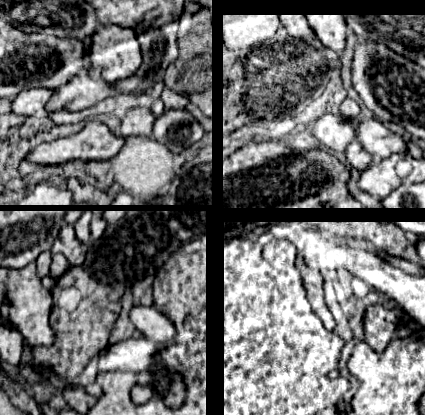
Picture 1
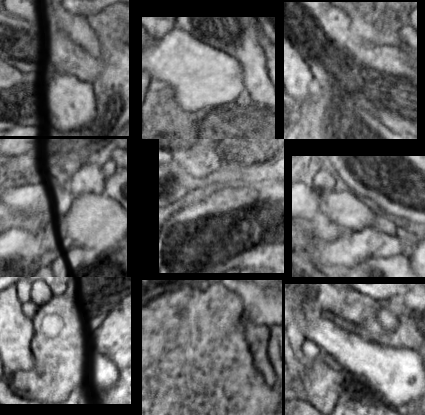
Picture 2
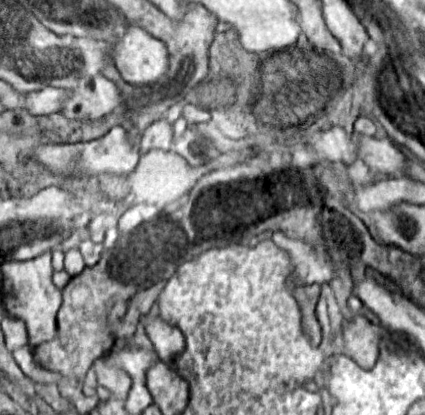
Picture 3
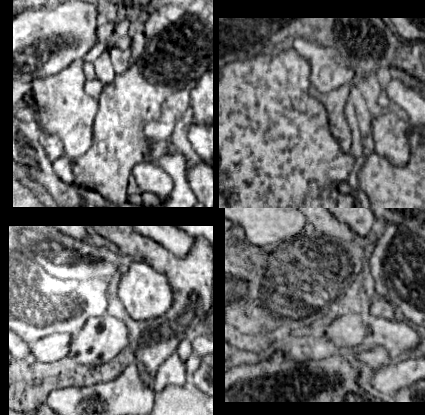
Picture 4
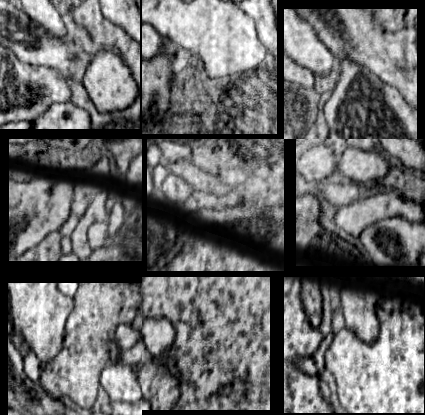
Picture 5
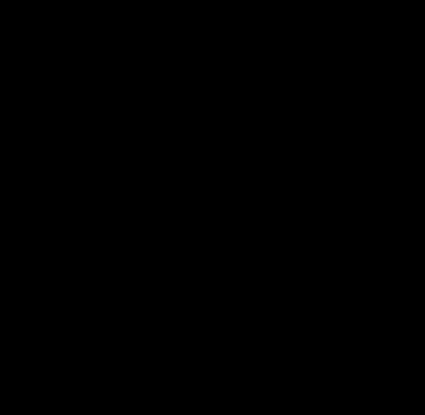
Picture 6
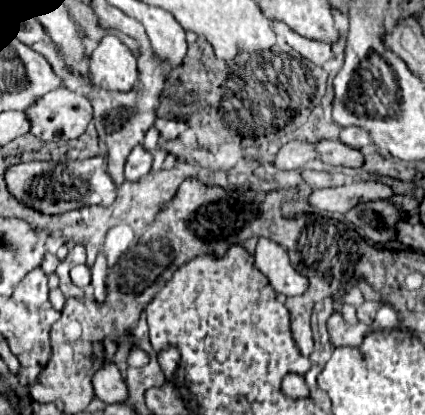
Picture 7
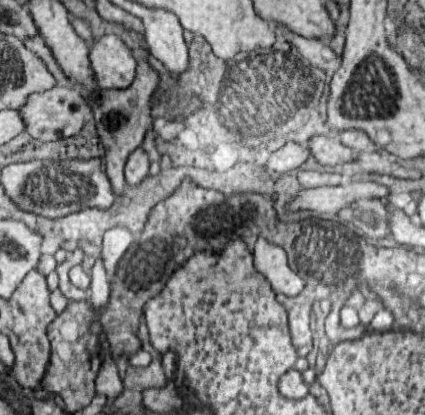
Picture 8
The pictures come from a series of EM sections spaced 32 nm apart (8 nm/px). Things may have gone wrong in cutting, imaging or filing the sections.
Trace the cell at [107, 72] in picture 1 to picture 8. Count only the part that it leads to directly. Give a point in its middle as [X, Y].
[115, 68]

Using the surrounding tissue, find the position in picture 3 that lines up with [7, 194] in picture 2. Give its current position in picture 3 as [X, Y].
[45, 152]

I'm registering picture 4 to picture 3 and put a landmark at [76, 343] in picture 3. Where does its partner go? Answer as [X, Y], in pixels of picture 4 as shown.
[115, 150]

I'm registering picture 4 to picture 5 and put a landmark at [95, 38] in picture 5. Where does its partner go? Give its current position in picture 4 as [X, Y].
[124, 249]

